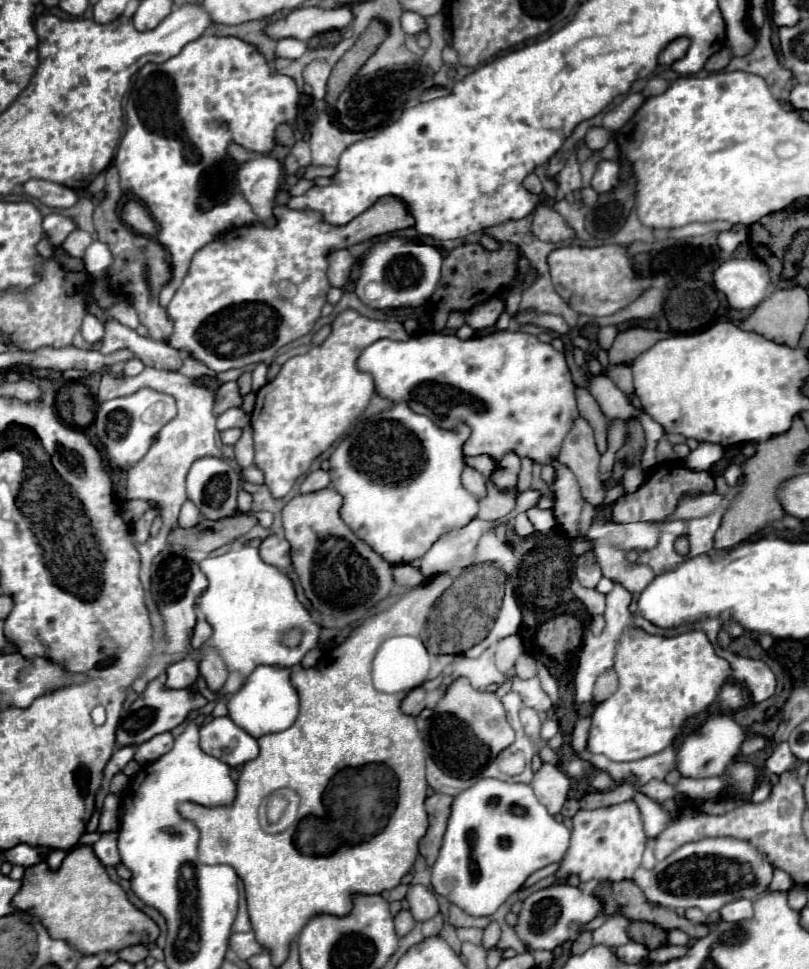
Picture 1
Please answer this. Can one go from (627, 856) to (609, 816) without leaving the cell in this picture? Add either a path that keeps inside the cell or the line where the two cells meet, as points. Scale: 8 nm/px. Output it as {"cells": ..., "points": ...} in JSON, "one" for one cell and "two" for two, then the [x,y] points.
{"cells":"one","points":[[624,849]]}

